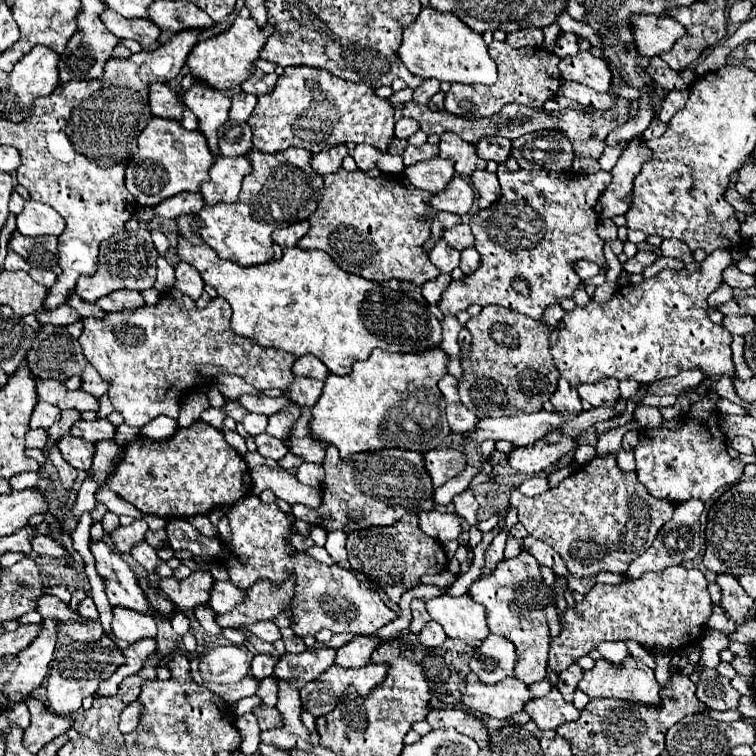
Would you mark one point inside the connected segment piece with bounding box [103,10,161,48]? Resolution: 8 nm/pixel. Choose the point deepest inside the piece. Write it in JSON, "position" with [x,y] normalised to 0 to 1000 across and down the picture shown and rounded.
{"position":[192,42]}

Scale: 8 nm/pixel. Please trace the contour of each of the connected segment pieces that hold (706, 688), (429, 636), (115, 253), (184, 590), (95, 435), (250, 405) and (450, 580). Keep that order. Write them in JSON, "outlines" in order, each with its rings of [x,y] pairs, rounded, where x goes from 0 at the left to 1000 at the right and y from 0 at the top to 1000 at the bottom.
{"outlines":[[[[927,876],[917,878],[917,886],[925,886],[925,902],[922,902],[922,923],[933,929],[943,939],[967,939],[975,937],[978,915],[964,905],[959,894],[954,894],[946,884],[930,884]]],[[[570,820],[570,823],[565,823],[565,828],[557,833],[557,839],[554,839],[554,849],[560,852],[560,854],[565,854],[565,857],[581,857],[586,849],[591,847],[591,841],[589,841],[589,833],[586,833],[586,828],[581,828],[575,820]]],[[[184,302],[179,307],[168,307],[160,304],[155,310],[149,310],[147,315],[142,315],[134,323],[131,331],[131,349],[128,349],[128,360],[123,365],[110,365],[104,368],[99,386],[115,397],[115,399],[126,399],[134,392],[142,392],[149,384],[160,384],[160,381],[171,381],[171,384],[194,384],[202,381],[205,376],[205,347],[210,341],[210,333],[200,317],[197,304]]],[[[258,754],[250,765],[234,767],[231,762],[213,767],[213,780],[239,804],[258,804],[274,796],[282,780],[282,762],[276,754]]],[[[134,553],[134,556],[104,556],[99,558],[99,563],[94,566],[94,574],[97,577],[104,577],[110,582],[120,582],[120,585],[128,585],[128,582],[144,582],[152,577],[152,563],[142,556],[142,553]]],[[[316,524],[316,532],[321,540],[327,540],[329,545],[337,545],[337,548],[351,548],[351,550],[358,550],[358,548],[366,548],[372,545],[374,540],[385,537],[388,532],[377,524],[369,524],[369,526],[356,526],[356,524]]],[[[597,754],[581,757],[581,759],[567,759],[557,767],[557,772],[570,772],[570,775],[583,775],[583,778],[597,778],[602,772],[602,759]]]]}

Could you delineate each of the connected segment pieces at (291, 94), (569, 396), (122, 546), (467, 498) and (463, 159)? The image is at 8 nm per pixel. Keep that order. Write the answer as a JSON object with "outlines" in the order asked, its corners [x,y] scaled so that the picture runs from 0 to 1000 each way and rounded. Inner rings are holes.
{"outlines":[[[[382,87],[361,122],[343,127],[337,151],[327,159],[335,172],[335,196],[366,204],[385,193],[425,201],[443,190],[491,190],[512,198],[520,183],[520,140],[496,127],[493,116],[483,108],[459,108],[427,93]]],[[[747,500],[739,503],[739,511],[734,516],[734,524],[729,524],[729,534],[747,553],[758,553],[758,550],[763,550],[763,548],[771,545],[769,526],[766,526],[763,516]]],[[[179,688],[176,693],[171,696],[157,696],[147,704],[147,714],[152,720],[152,725],[160,730],[160,733],[171,733],[184,717],[192,714],[192,704],[194,704],[194,693],[192,688]]],[[[618,647],[599,659],[603,679],[612,684],[622,696],[632,697],[630,677],[634,671],[623,647]]],[[[589,175],[583,180],[581,196],[583,196],[583,201],[581,201],[583,209],[597,209],[602,214],[602,228],[607,233],[623,233],[628,225],[644,220],[644,214],[631,209],[628,193],[615,188],[610,180],[604,180],[599,175]]]]}

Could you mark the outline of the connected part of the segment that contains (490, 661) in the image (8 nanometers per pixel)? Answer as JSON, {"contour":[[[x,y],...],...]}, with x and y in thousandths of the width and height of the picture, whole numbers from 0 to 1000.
{"contour":[[[647,839],[639,847],[639,854],[634,854],[620,876],[620,884],[636,897],[642,905],[657,905],[671,894],[679,894],[684,876],[681,854],[676,847],[665,841]]]}

